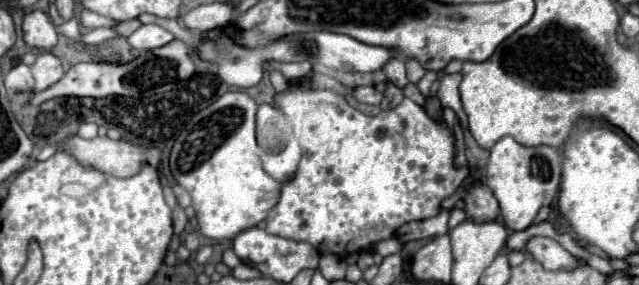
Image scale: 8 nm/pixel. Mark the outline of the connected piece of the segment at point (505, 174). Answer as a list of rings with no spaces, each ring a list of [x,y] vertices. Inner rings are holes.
[[[503,137],[491,147],[491,157],[487,163],[487,187],[499,201],[499,209],[507,229],[511,231],[527,229],[533,223],[539,209],[553,203],[559,191],[559,181],[561,159],[555,147],[547,145],[525,147],[511,137]]]

